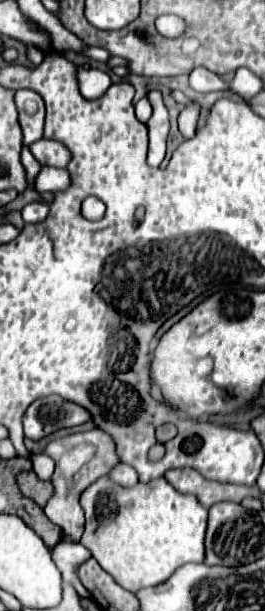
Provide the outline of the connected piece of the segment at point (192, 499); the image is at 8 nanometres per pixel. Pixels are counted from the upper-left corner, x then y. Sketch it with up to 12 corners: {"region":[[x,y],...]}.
{"region":[[165,477],[81,493],[85,545],[127,591],[201,563],[207,509]]}

